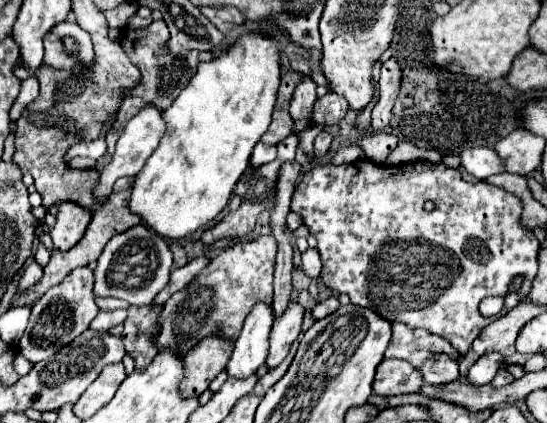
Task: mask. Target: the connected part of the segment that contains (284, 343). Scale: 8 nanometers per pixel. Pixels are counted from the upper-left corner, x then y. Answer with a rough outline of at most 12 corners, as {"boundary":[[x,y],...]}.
{"boundary":[[290,302],[270,332],[268,368],[276,368],[302,332],[306,308]]}

